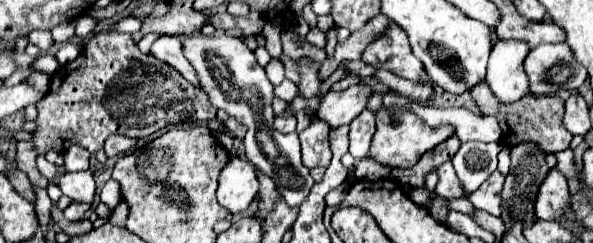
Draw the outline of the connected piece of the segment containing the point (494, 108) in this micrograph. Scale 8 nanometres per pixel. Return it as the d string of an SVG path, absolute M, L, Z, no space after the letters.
M481 82L471 90L473 100L477 102L483 116L493 116L501 126L501 142L505 146L517 146L521 142L535 142L543 152L561 152L569 148L571 134L563 128L563 100L559 96L523 96L513 104L503 104L489 90L487 82Z

